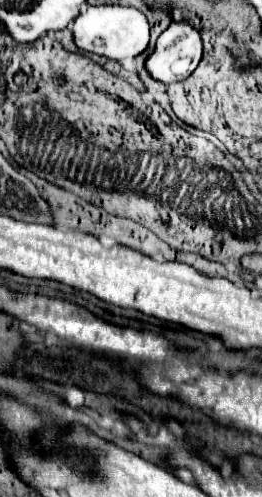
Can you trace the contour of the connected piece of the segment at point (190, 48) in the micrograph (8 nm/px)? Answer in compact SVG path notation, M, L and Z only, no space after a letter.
M173 21L157 41L155 51L147 57L145 69L161 83L187 79L201 61L201 37L183 21Z

